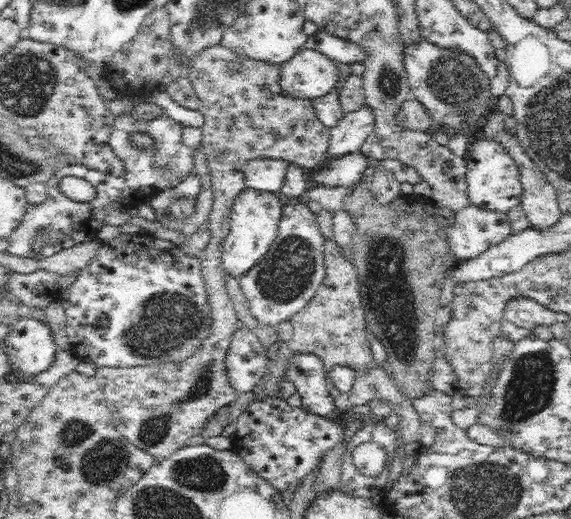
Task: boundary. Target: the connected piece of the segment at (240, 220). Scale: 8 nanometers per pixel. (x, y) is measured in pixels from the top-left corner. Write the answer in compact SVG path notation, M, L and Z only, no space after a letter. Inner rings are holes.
M245 188L236 198L231 213L228 237L222 246L221 260L224 273L240 281L246 273L255 269L262 256L270 249L276 237L278 221L284 199L273 192L261 192Z

